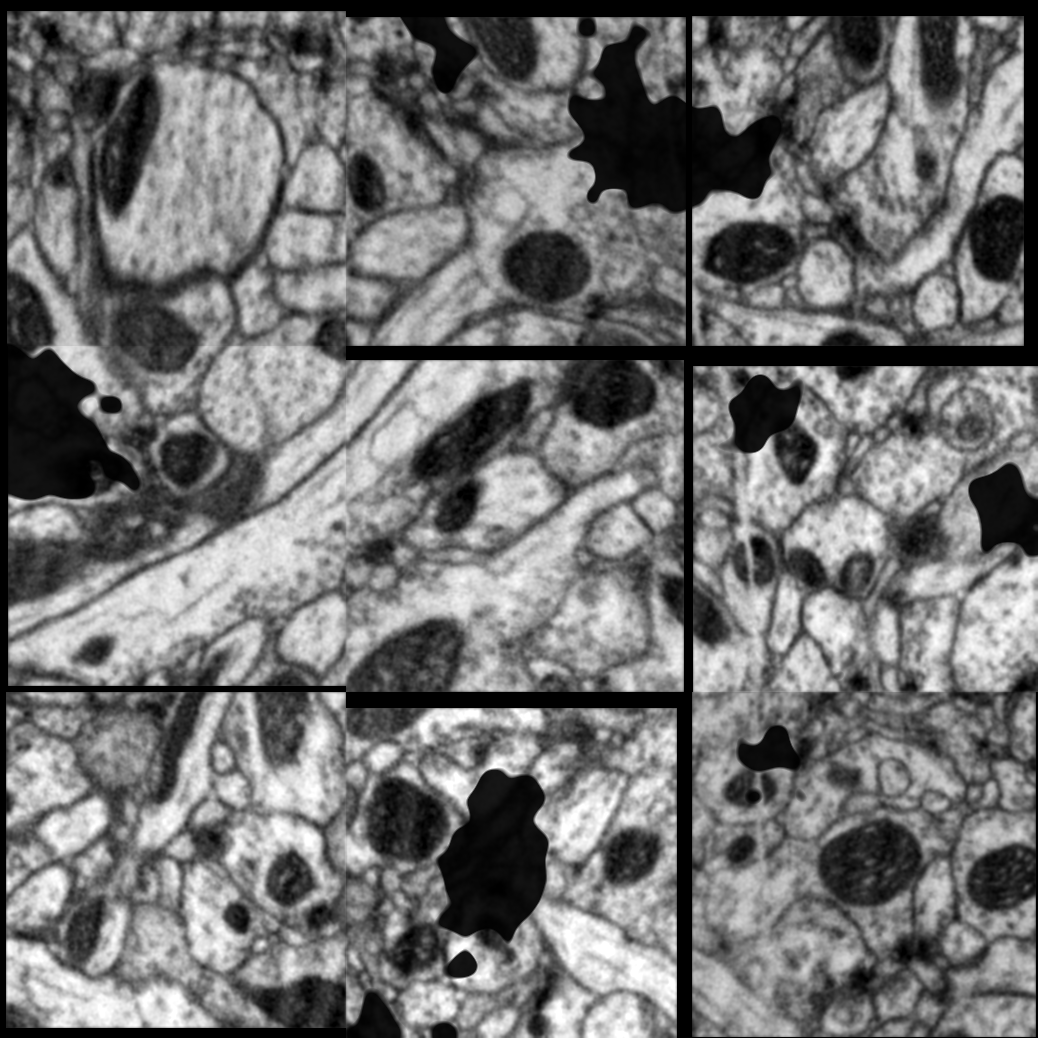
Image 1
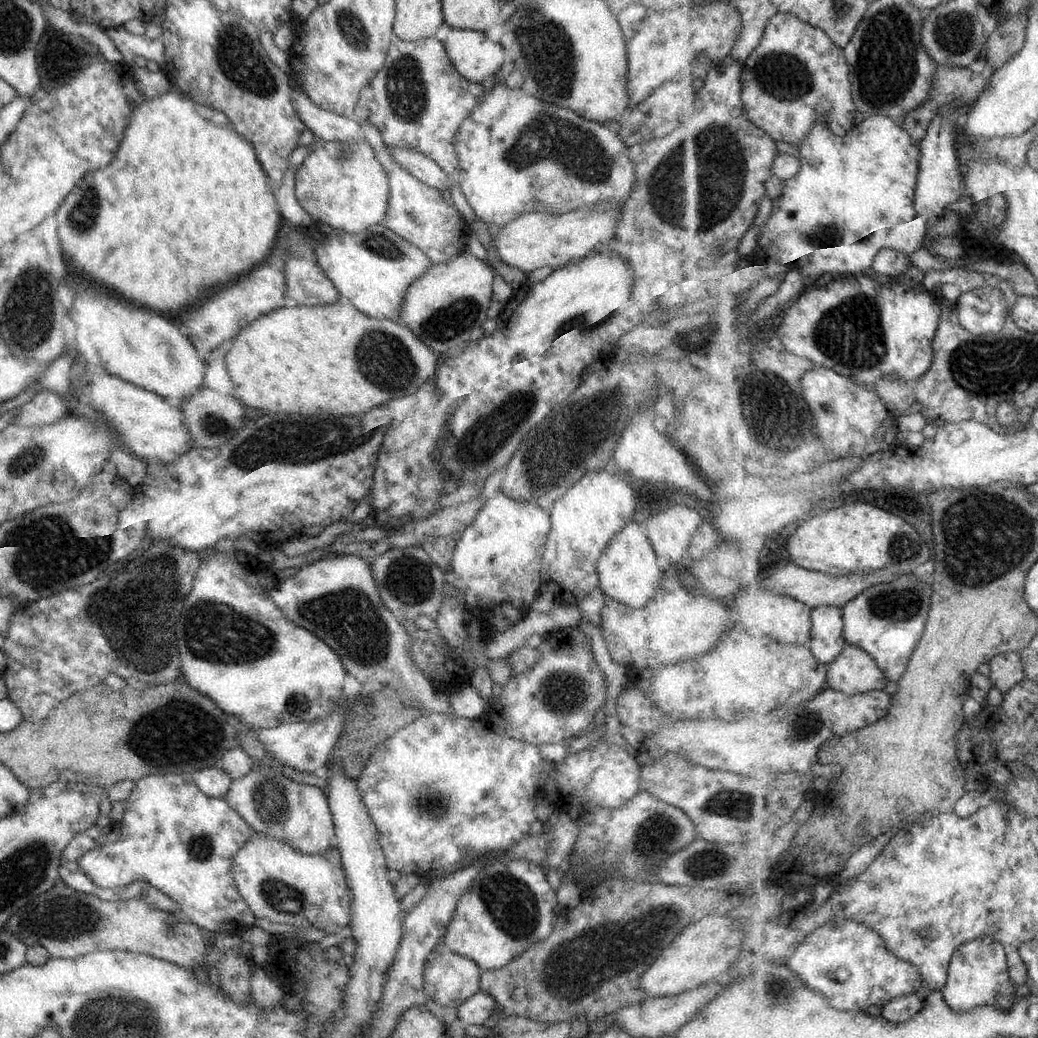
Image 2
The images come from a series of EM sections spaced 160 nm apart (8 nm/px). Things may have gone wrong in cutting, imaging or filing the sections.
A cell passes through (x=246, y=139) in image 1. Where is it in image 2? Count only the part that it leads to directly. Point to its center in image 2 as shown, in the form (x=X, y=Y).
(x=191, y=197)

